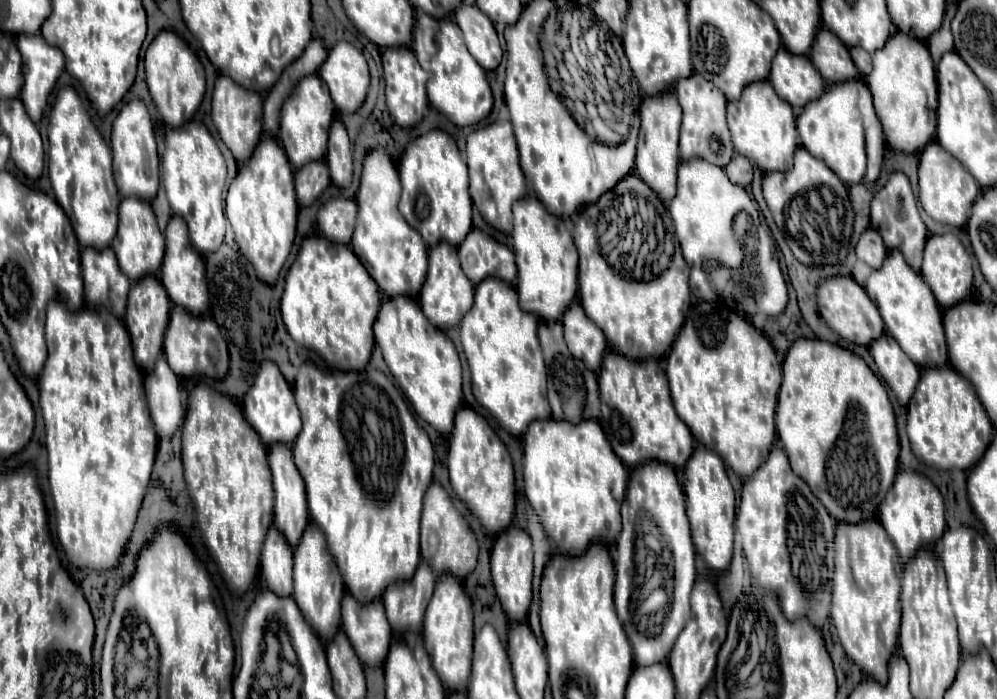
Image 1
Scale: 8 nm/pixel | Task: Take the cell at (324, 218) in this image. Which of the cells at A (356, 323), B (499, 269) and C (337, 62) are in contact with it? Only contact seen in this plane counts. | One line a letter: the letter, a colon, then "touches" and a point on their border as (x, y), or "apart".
A: touches (332, 240)
B: apart
C: apart

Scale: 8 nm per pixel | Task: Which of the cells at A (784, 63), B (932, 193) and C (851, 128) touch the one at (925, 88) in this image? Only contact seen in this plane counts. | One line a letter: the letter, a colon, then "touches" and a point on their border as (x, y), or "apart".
A: apart
B: touches (925, 145)
C: touches (873, 102)

